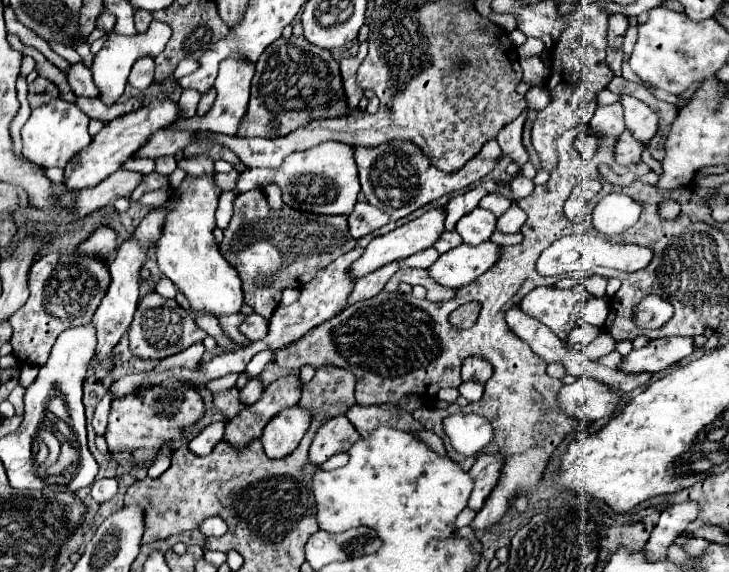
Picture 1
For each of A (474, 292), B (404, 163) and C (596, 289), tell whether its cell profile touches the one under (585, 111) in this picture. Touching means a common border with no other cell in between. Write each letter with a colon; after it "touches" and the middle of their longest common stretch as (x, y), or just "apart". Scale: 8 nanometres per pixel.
A: touches (581, 123)
B: apart
C: apart

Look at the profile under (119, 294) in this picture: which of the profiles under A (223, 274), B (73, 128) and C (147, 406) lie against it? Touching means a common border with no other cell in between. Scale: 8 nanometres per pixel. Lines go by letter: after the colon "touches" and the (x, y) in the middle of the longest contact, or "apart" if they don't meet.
A: touches (162, 226)
B: apart
C: apart

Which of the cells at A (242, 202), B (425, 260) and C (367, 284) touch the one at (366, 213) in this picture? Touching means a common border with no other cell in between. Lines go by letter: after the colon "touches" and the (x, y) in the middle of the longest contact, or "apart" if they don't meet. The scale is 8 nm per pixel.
A: touches (348, 229)
B: apart
C: apart

